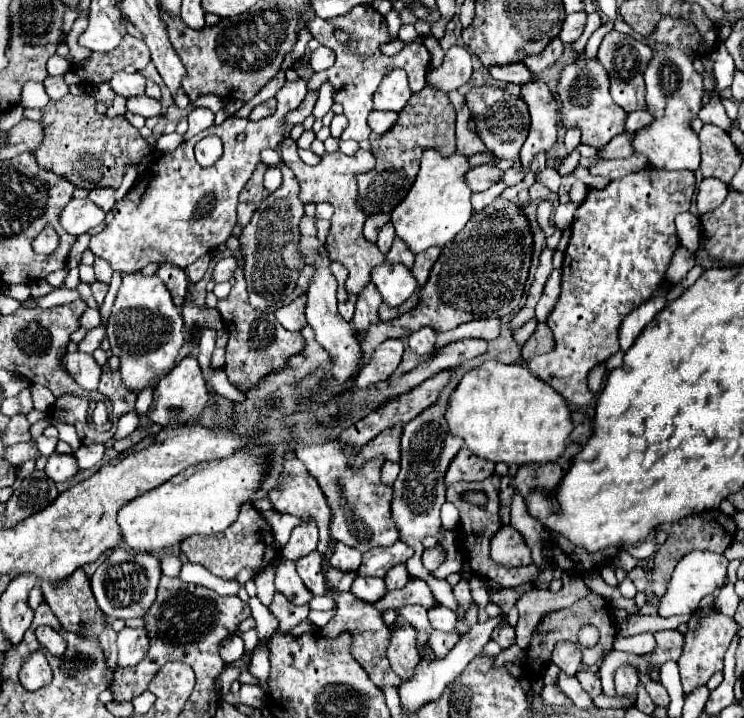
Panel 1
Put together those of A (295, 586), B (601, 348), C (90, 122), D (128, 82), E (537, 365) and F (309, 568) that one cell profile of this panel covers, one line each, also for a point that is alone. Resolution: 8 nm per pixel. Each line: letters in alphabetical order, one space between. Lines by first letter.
A
B E
C
D
F

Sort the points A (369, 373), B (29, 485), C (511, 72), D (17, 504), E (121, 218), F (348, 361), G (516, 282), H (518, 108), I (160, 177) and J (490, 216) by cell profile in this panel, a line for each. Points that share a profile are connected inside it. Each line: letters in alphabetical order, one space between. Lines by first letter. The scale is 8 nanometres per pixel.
A
B D
C
E I
F
G J
H

